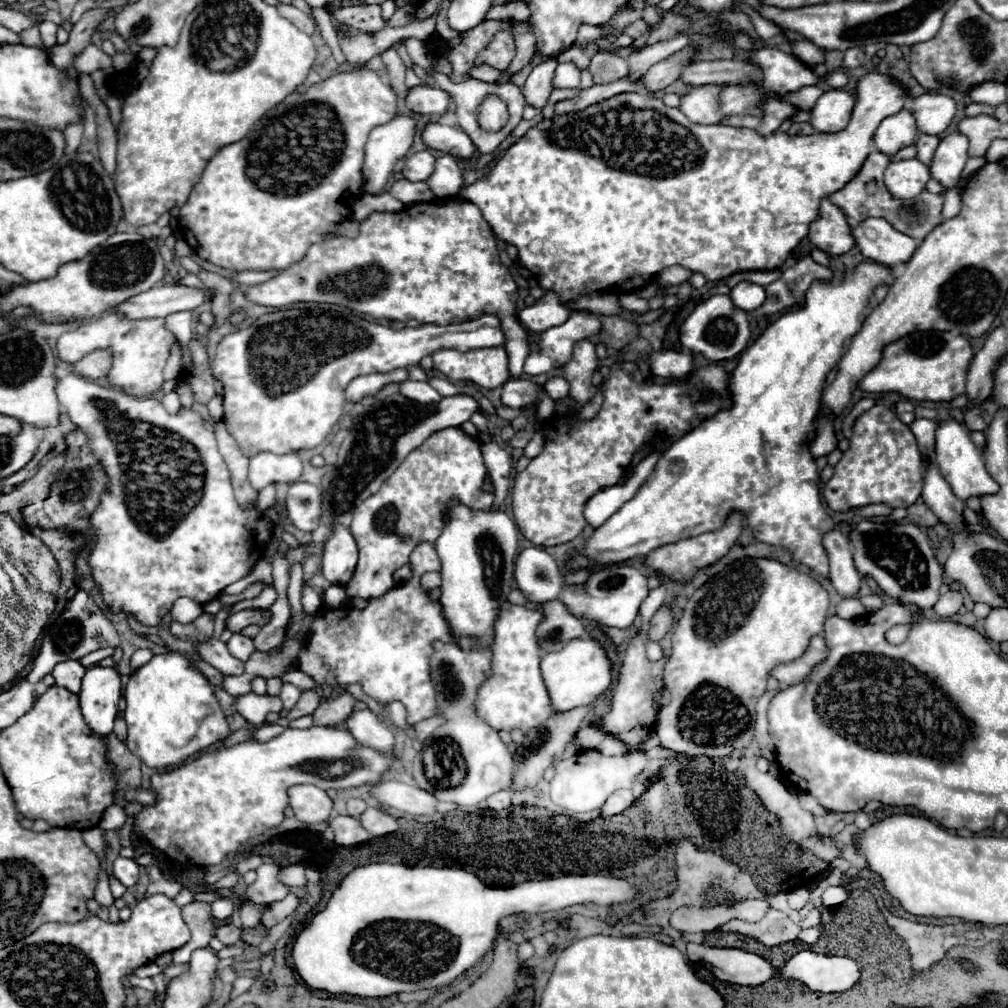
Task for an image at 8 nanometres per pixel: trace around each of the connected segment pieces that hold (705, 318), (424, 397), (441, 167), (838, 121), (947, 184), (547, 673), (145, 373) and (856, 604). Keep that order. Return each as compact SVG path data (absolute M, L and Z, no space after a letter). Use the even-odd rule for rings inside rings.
M714 295L708 301L700 303L680 327L680 343L694 353L702 353L710 361L724 361L736 357L740 351L746 349L748 339L750 329L746 313L742 309L736 309L728 295Z
M404 381L404 383L400 383L400 393L404 397L412 399L412 401L422 403L422 405L436 403L436 401L442 399L440 393L432 385L424 383L424 381Z
M442 155L436 159L436 169L426 181L436 197L456 197L464 185L462 169L452 155Z
M844 89L824 91L810 113L812 127L822 133L842 131L850 121L854 101L854 95Z
M958 131L948 133L946 137L940 139L940 145L934 153L930 175L938 179L944 185L944 189L958 187L966 159L968 159L968 139Z
M590 637L572 639L562 651L546 653L540 661L540 671L542 671L542 679L544 679L544 685L548 689L548 695L550 695L550 701L556 713L564 713L574 707L590 705L600 693L608 689L612 681L610 661L604 649L600 647L600 643Z
M106 313L104 317L84 321L76 329L62 333L56 341L56 353L60 361L72 365L80 361L84 355L88 355L90 351L106 347L114 353L112 369L108 373L108 383L134 397L152 397L162 389L162 383L164 383L162 371L170 355L172 341L174 341L174 335L164 327L164 319L130 321L122 315Z
M842 599L840 603L838 603L838 607L836 607L836 611L838 611L838 615L842 617L842 619L858 619L858 617L862 617L862 615L866 615L868 611L866 611L866 607L860 603L860 599Z

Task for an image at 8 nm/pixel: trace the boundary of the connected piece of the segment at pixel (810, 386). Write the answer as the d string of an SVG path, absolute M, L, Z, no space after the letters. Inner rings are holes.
M874 261L858 263L854 271L844 273L838 281L814 281L812 289L806 293L804 307L784 313L742 353L740 363L728 379L732 405L704 419L696 429L688 431L680 439L674 439L646 485L642 485L640 491L620 507L620 511L594 531L586 541L582 555L570 559L566 569L576 571L592 565L624 563L626 559L646 555L660 545L720 529L726 515L732 509L738 509L748 517L748 527L754 531L758 541L782 545L790 549L796 563L806 565L818 575L828 575L828 557L822 547L822 535L834 529L836 523L828 517L822 505L818 467L814 467L810 449L804 443L814 431L828 371L840 361L848 341L860 331L862 315L870 307L874 289L890 283L892 267Z

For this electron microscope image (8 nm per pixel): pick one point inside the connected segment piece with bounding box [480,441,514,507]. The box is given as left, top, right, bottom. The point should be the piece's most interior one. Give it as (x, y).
(498, 462)

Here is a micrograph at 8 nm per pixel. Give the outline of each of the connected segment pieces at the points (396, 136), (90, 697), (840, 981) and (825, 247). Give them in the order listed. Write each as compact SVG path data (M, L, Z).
M394 117L390 123L372 129L364 147L364 193L380 195L398 159L406 157L414 141L414 119Z
M90 667L82 679L78 695L80 713L90 733L96 737L108 737L118 713L120 699L120 675L112 667Z
M808 949L796 953L782 967L780 973L786 979L802 981L812 991L824 991L824 993L846 991L860 977L860 971L858 971L858 965L854 959L820 955L820 953L812 953Z
M828 199L820 201L820 217L812 221L808 239L828 255L844 255L854 247L854 237L844 213Z

